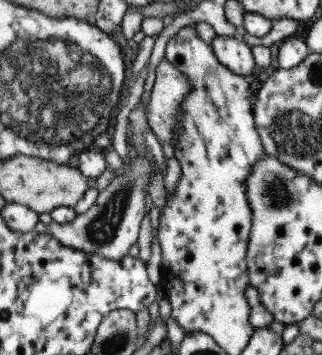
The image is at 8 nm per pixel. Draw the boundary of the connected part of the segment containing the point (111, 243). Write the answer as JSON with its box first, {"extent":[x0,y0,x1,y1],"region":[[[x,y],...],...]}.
{"extent":[48,151,152,261],"region":[[[137,151],[132,163],[124,166],[121,177],[115,179],[105,190],[99,192],[95,203],[83,214],[78,214],[70,223],[61,224],[52,219],[48,231],[68,247],[90,254],[102,255],[112,261],[122,261],[130,254],[142,231],[144,216],[150,207],[150,180],[152,170],[148,156]]]}

